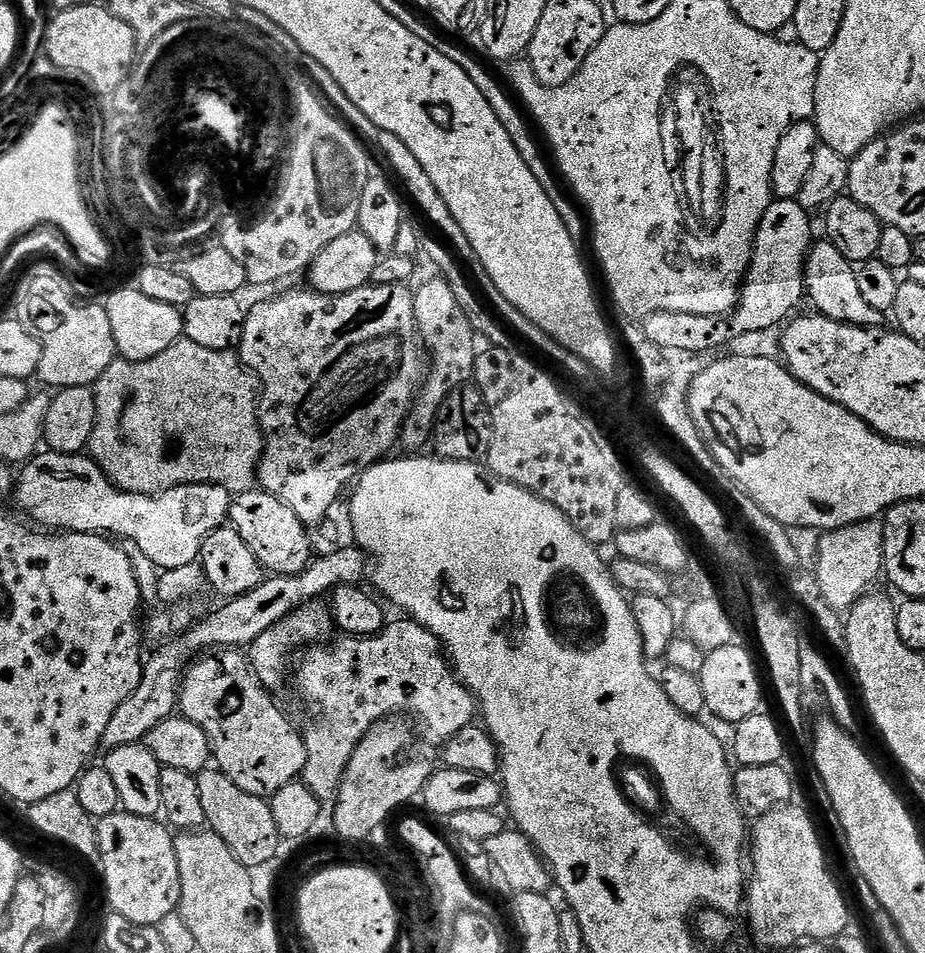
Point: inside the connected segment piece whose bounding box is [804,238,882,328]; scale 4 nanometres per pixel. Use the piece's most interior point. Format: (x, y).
(830, 280)

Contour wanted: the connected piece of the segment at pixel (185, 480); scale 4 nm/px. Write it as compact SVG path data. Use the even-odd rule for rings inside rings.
M181 338L174 346L162 350L162 354L149 360L125 360L123 358L113 360L111 366L96 381L94 391L96 394L96 425L92 431L92 437L88 440L87 451L91 459L96 461L96 465L107 476L112 477L117 487L127 492L154 496L157 492L165 492L174 486L183 484L221 484L228 489L229 493L239 494L249 491L257 483L260 455L264 453L264 433L260 430L258 415L258 384L235 351L206 350L206 346L198 346L198 342L190 342Z

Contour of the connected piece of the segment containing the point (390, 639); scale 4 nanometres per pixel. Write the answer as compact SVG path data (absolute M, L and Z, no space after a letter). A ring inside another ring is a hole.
M400 619L404 620L385 623L383 630L373 636L345 635L340 638L344 640L337 644L309 647L303 653L305 656L300 669L297 672L295 669L294 684L296 680L300 696L308 703L308 710L312 714L312 725L302 732L308 751L302 782L322 802L335 801L356 747L378 721L397 714L417 716L421 726L428 731L429 738L437 746L443 746L450 738L454 738L454 734L458 734L458 730L473 727L475 720L472 719L475 716L477 719L478 701L457 675L456 668L446 659L439 637L416 620Z

